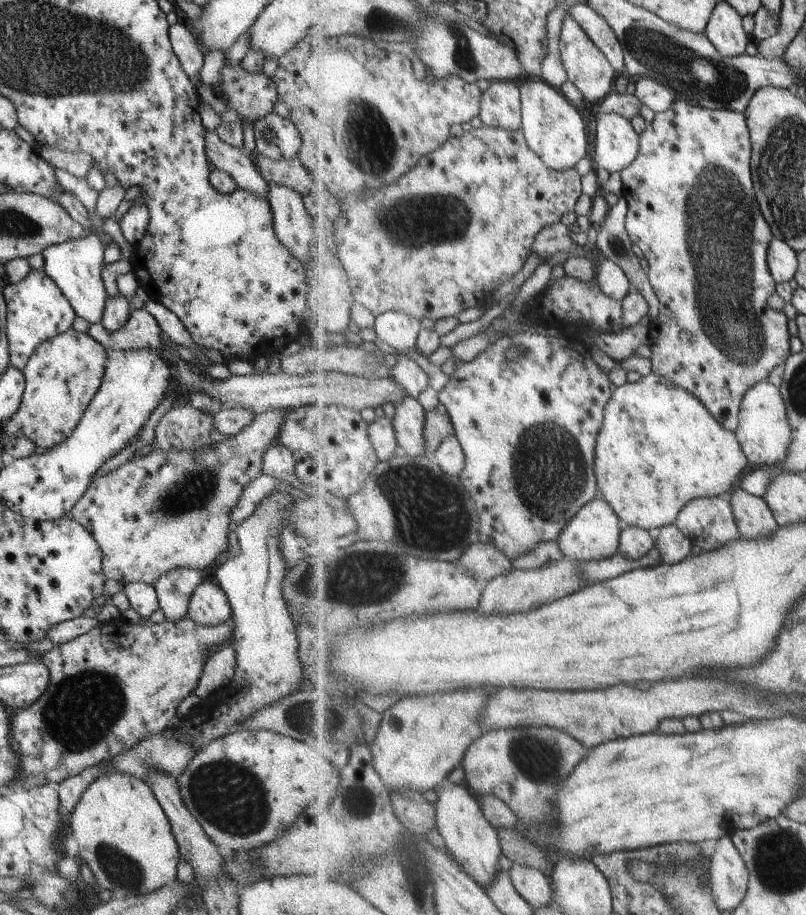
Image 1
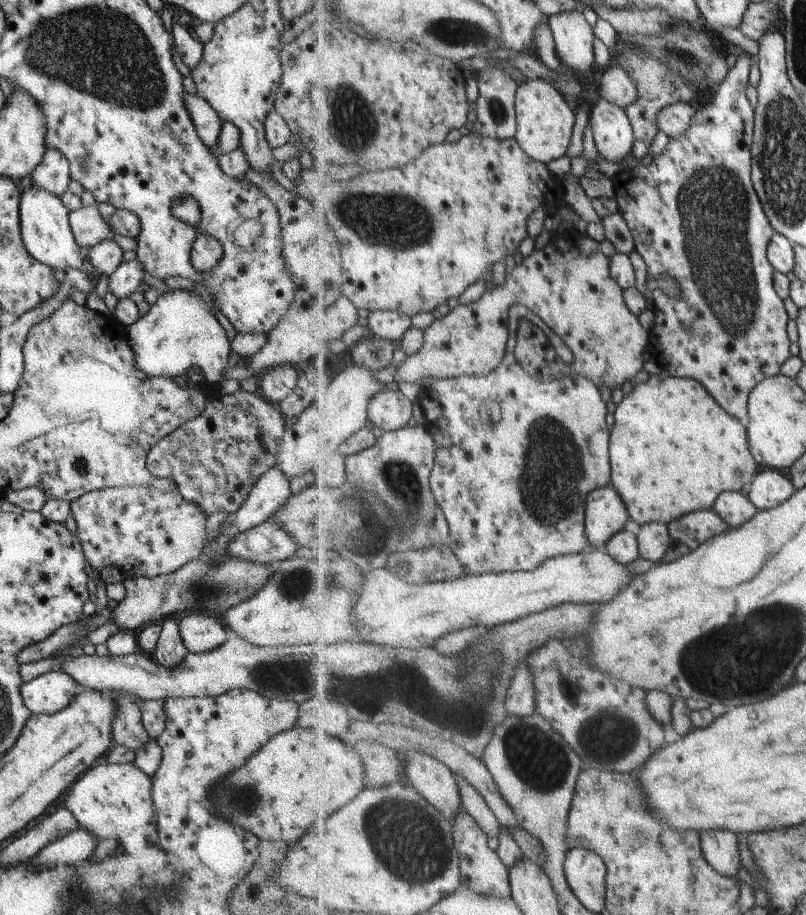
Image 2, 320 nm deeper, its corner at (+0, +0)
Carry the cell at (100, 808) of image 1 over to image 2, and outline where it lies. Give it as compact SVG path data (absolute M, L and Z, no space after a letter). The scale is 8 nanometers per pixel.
M133 763L129 764L95 764L82 772L69 788L65 798L65 809L73 814L77 824L85 828L98 842L117 840L131 834L133 828L145 826L153 815L151 786L153 780L145 776Z

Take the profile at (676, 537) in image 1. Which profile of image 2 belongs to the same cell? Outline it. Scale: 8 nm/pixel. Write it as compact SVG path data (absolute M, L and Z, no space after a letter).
M664 523L643 525L638 532L637 540L639 540L640 556L655 565L658 565L663 554L675 545L669 526Z

